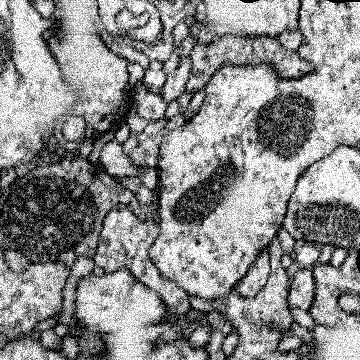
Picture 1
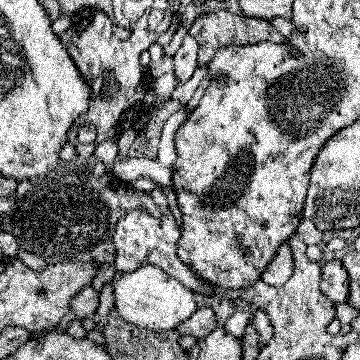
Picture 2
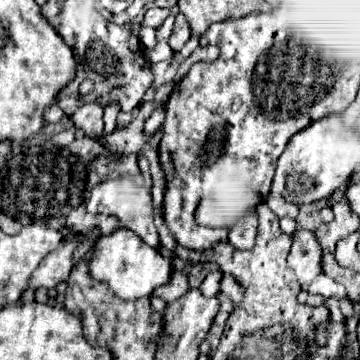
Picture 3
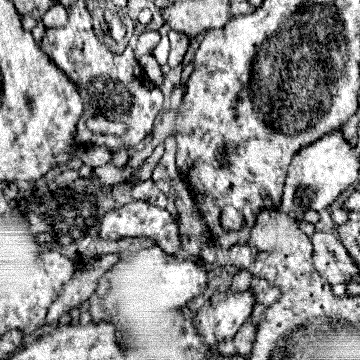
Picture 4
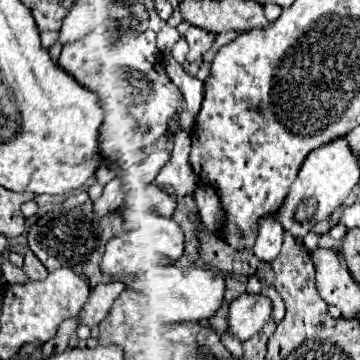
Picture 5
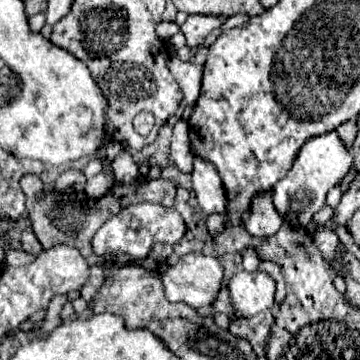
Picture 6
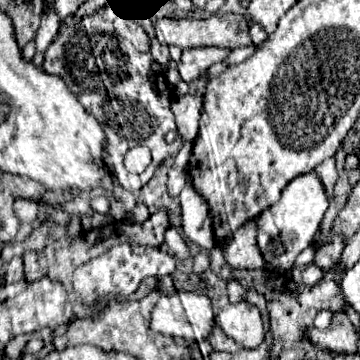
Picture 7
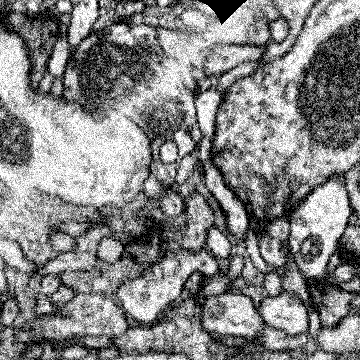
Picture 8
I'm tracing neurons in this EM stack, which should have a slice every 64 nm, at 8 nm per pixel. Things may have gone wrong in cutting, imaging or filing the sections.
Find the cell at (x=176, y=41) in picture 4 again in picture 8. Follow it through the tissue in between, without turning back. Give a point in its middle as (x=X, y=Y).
(x=231, y=57)

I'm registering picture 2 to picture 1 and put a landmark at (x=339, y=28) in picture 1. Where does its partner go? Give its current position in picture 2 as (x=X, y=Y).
(x=333, y=18)

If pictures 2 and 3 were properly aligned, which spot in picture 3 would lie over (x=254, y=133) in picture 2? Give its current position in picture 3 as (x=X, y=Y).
(x=234, y=108)

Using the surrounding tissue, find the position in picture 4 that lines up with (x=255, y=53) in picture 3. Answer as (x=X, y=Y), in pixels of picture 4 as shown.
(x=248, y=57)

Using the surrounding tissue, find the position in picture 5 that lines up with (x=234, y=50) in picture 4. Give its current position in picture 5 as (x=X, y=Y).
(x=252, y=62)

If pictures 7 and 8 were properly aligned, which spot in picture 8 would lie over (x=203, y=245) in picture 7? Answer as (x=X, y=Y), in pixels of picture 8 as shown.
(x=241, y=244)

